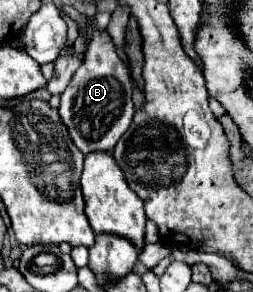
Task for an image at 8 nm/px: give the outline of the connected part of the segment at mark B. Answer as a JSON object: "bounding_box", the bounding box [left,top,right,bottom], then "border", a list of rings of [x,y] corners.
{"bounding_box":[59,17,135,151],"border":[[[95,17],[89,19],[93,39],[89,43],[83,65],[75,71],[69,87],[61,93],[59,113],[69,129],[73,143],[83,151],[111,151],[121,135],[129,129],[135,105],[133,105],[133,83],[125,61],[117,55],[117,47],[107,31],[99,31]]]}

